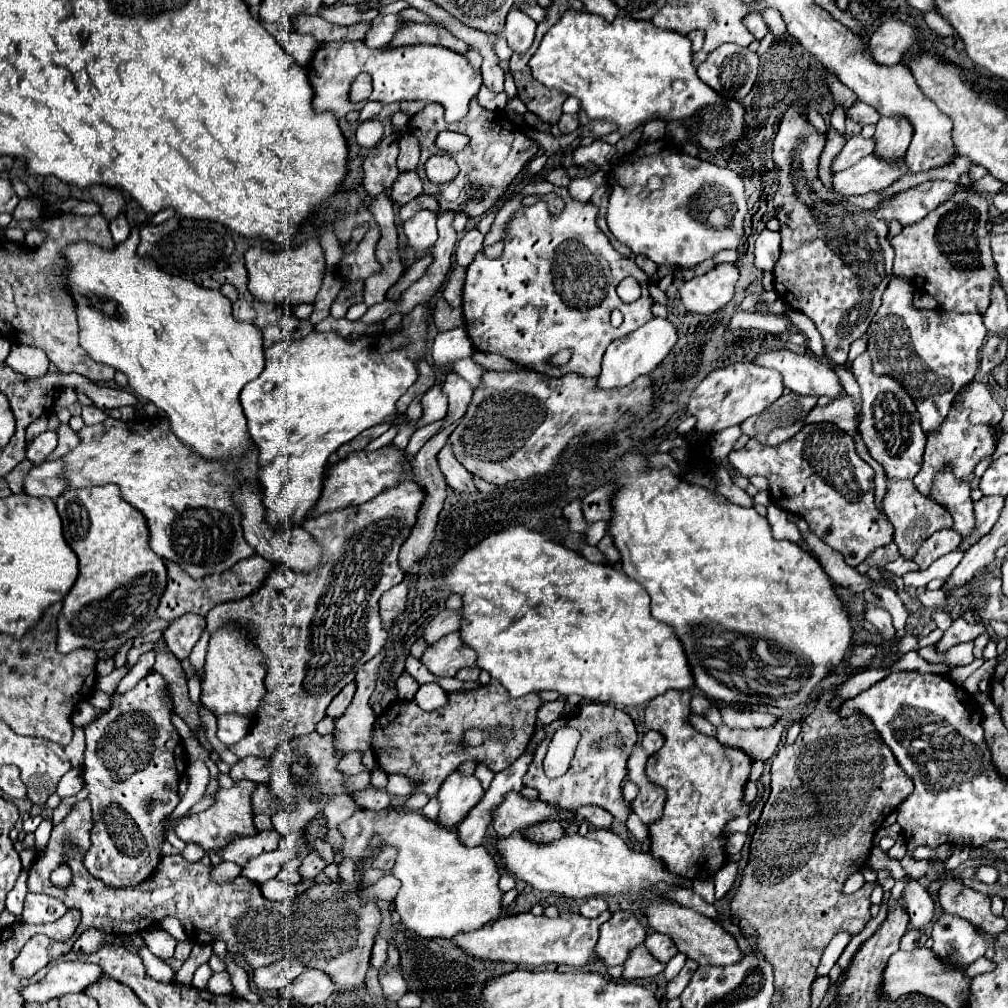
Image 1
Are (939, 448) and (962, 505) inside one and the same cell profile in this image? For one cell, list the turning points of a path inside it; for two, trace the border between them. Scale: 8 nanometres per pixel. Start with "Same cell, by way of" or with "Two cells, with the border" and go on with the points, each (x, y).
Two cells, with the border (930, 497), (937, 475), (946, 470), (949, 470), (957, 479), (968, 480)

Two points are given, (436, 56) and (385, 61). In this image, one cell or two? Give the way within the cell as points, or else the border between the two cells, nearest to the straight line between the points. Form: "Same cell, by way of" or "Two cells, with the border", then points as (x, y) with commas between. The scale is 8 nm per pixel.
Same cell, by way of (399, 61)

